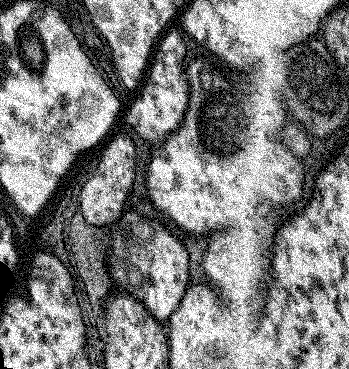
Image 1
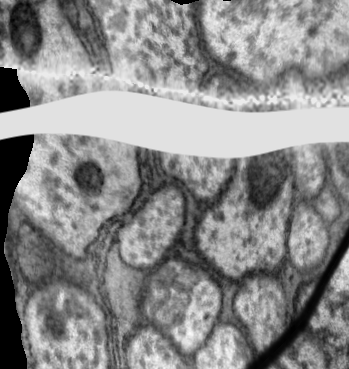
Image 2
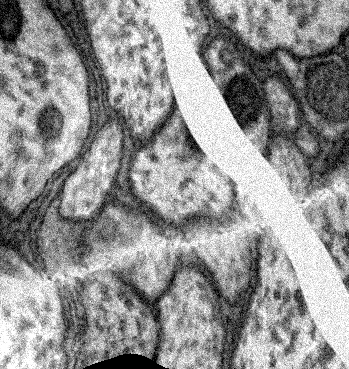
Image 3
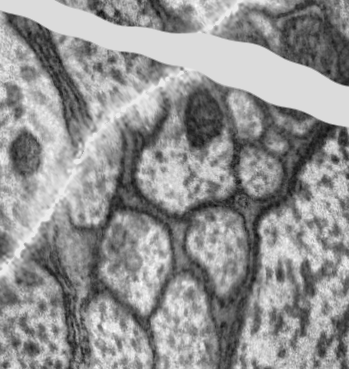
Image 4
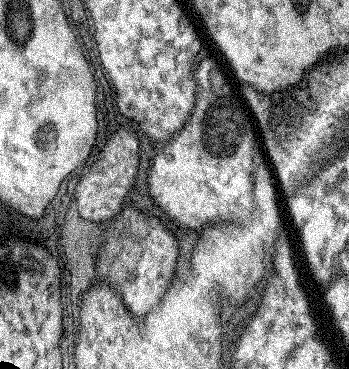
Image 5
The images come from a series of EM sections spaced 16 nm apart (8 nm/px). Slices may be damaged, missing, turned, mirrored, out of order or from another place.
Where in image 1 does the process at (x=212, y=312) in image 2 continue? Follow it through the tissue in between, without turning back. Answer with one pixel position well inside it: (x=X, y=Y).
(x=149, y=263)

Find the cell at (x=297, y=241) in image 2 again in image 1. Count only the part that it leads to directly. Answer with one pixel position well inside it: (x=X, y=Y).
(x=278, y=171)

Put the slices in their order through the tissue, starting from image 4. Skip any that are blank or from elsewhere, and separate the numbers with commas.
4, 3, 2, 5, 1

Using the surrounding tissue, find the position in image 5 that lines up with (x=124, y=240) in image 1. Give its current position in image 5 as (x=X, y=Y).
(x=118, y=237)

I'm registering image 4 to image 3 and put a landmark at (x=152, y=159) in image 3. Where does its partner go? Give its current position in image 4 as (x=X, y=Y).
(x=155, y=158)

